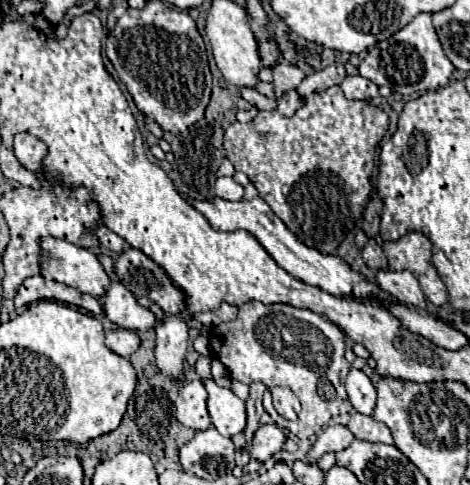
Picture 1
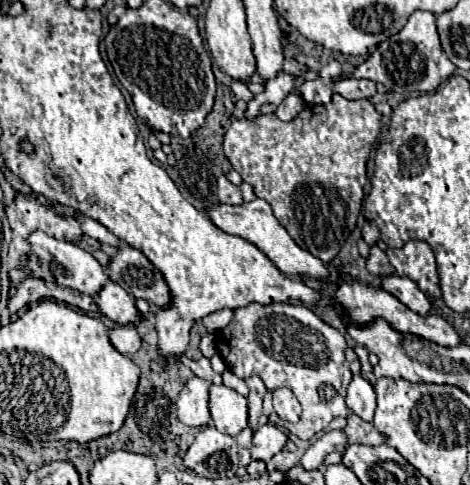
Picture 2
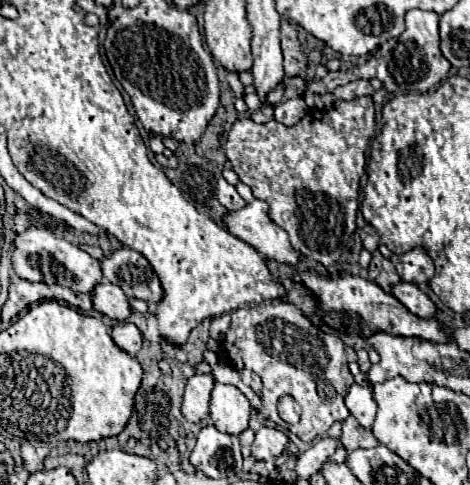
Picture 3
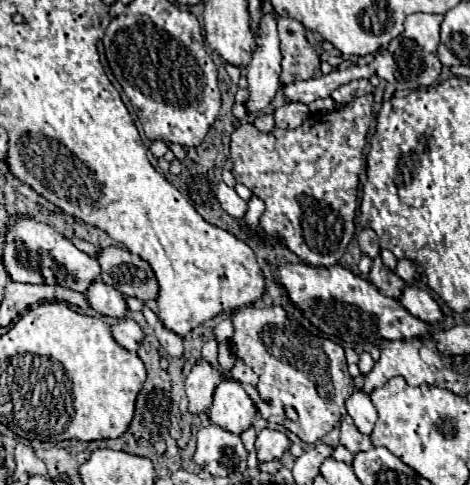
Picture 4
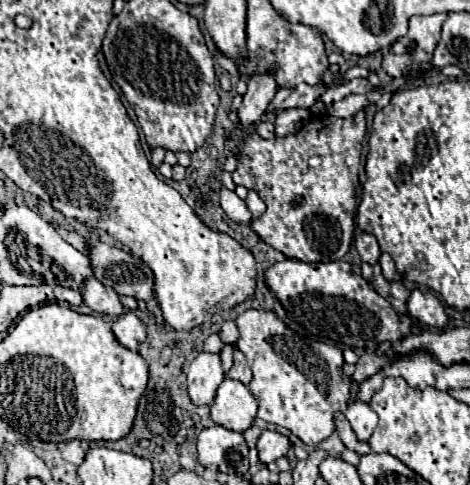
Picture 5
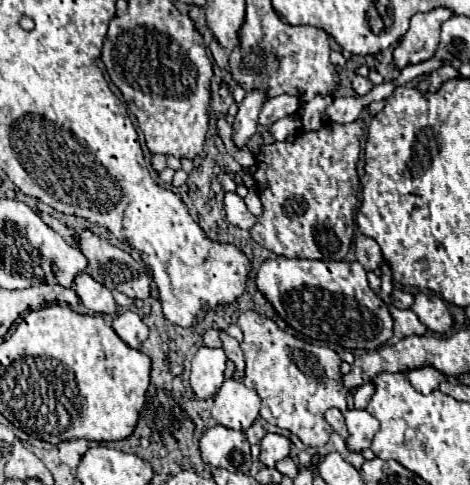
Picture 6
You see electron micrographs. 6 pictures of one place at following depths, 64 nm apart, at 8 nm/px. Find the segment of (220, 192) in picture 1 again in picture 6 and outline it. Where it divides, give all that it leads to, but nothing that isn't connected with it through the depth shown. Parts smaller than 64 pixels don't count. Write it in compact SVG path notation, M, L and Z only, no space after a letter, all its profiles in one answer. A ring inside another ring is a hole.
M232 192L224 194L224 212L226 220L238 228L252 228L256 222L256 216L246 208L244 200Z

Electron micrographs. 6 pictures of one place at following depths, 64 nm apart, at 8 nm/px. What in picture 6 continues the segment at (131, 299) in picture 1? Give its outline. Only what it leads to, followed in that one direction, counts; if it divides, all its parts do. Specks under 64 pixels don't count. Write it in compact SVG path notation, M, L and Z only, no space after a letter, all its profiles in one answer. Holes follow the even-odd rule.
M80 274L74 280L74 290L80 296L82 304L98 314L116 314L118 304L114 302L114 296L108 288L104 288L100 282L96 282L90 274Z

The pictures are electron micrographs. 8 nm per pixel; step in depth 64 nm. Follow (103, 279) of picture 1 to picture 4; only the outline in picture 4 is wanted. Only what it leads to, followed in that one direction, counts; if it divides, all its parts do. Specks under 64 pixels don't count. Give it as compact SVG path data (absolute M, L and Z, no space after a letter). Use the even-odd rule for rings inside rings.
M28 216L16 218L14 228L6 234L4 244L4 264L14 282L26 282L26 284L50 284L50 272L56 278L56 284L62 284L64 288L72 288L76 292L86 292L92 282L100 278L100 264L96 258L90 258L88 254L80 252L70 240L60 236L54 228L48 224L36 222Z

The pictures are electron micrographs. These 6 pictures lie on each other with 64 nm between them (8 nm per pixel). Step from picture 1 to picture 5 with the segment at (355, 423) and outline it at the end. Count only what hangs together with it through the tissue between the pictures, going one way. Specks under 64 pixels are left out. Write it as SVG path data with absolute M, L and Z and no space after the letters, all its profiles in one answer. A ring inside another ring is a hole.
M338 412L338 414L334 416L334 422L336 422L336 432L340 434L340 440L344 442L346 448L354 450L356 454L368 454L368 452L370 452L370 446L368 446L366 442L364 442L364 448L362 448L360 440L356 440L356 434L352 432L352 426L348 424L348 420L346 420L344 414Z

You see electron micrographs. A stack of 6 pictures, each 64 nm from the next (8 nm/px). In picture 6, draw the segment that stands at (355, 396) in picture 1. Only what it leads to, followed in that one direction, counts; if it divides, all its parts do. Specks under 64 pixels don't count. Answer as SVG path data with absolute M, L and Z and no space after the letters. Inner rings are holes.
M356 408L344 412L344 418L350 432L350 438L346 440L348 450L360 452L364 448L370 448L370 442L378 432L378 420L370 412L356 410Z

